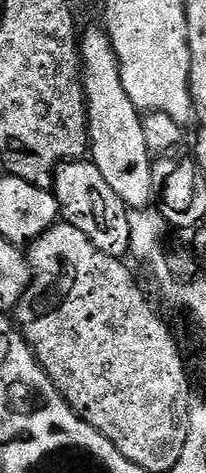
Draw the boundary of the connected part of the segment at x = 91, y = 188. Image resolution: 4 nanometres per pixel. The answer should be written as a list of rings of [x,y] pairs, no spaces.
[[[92,160],[62,162],[53,176],[53,194],[61,209],[60,217],[79,228],[99,252],[112,258],[124,259],[130,253],[131,224],[129,223],[129,207],[111,189],[111,184],[103,180],[103,172]]]

